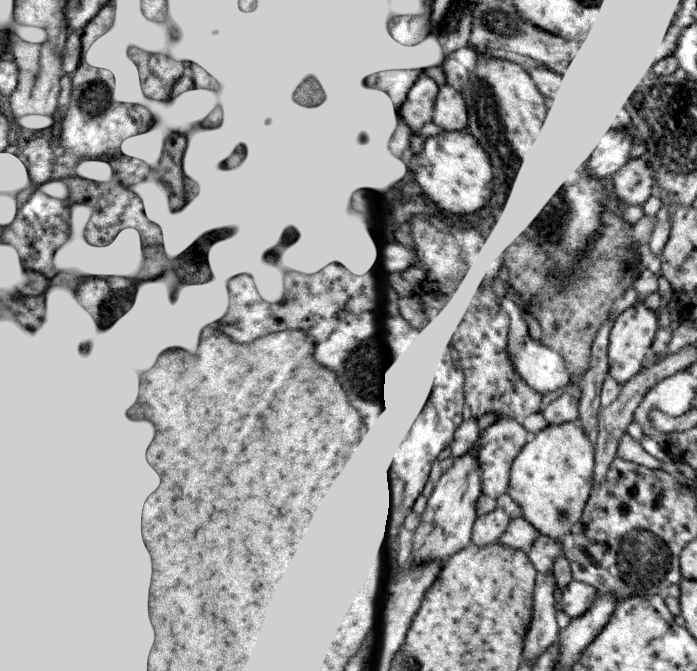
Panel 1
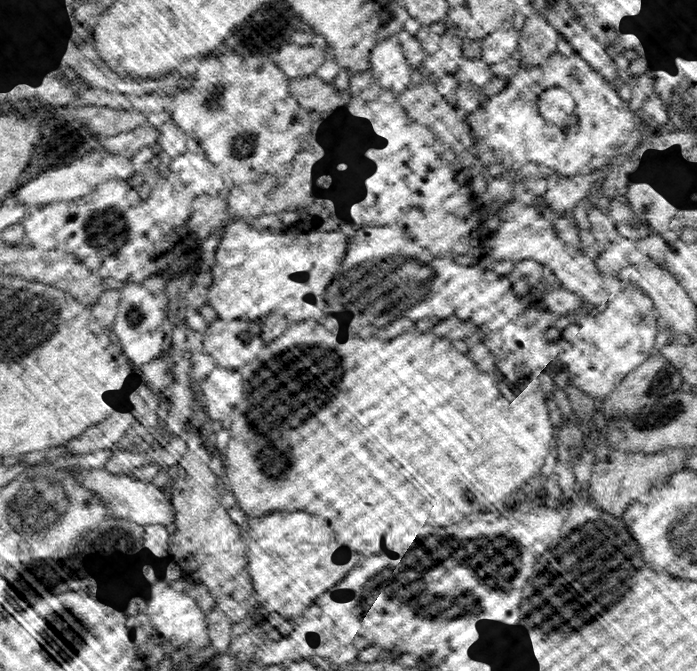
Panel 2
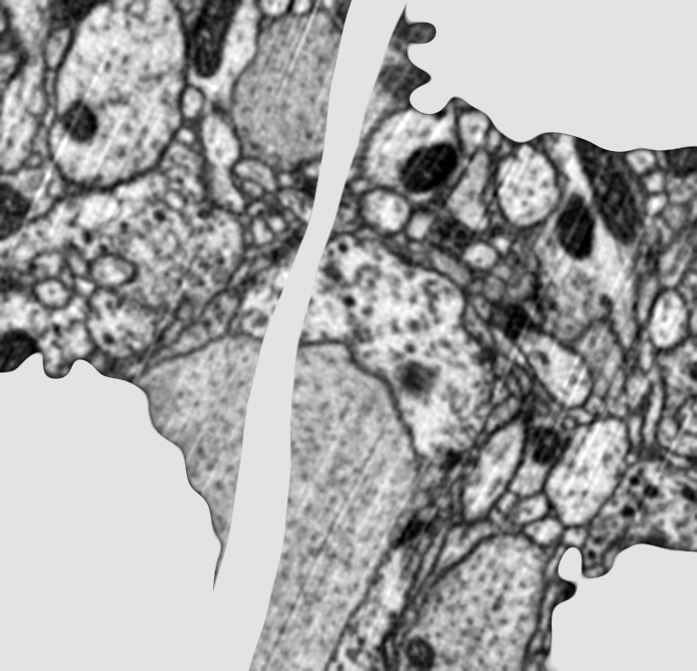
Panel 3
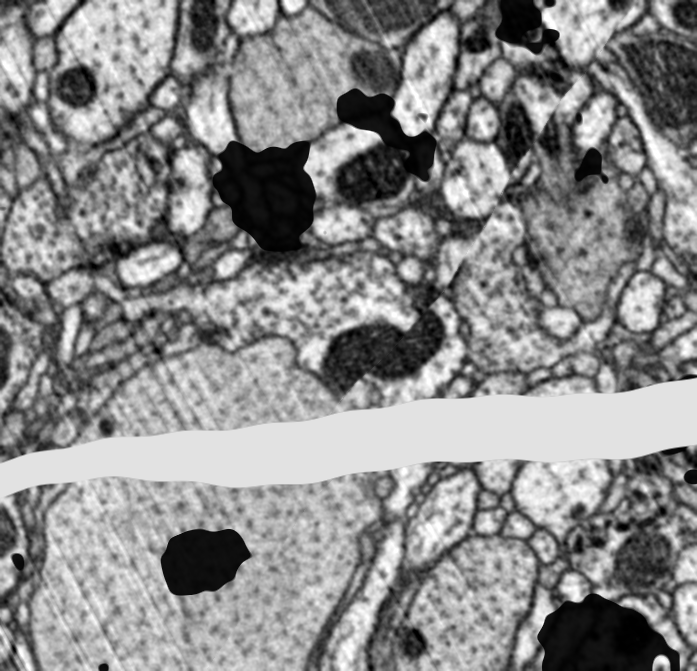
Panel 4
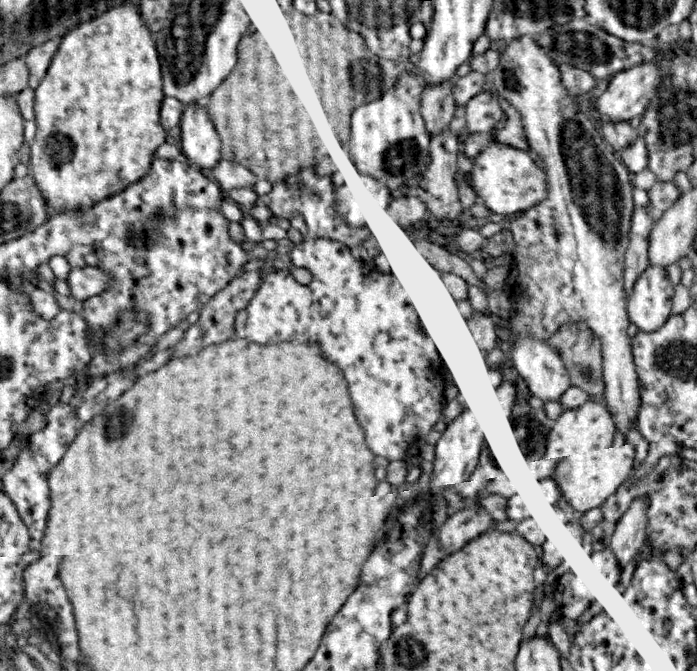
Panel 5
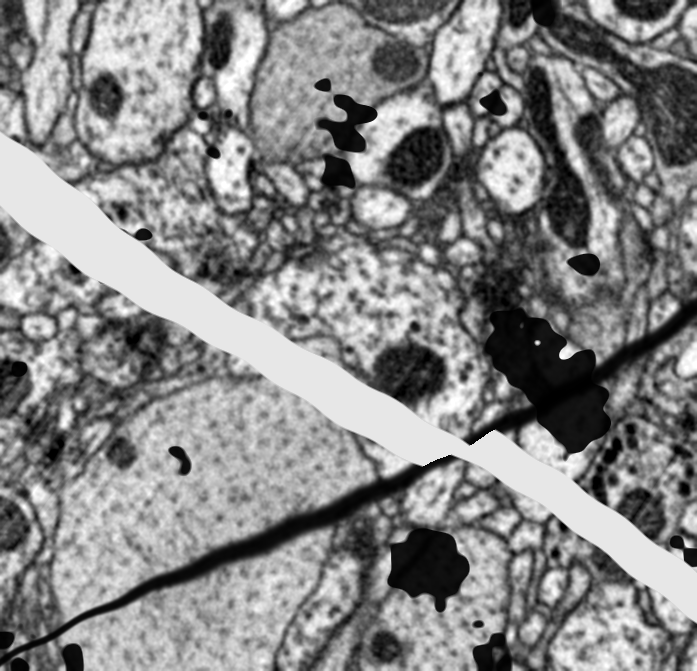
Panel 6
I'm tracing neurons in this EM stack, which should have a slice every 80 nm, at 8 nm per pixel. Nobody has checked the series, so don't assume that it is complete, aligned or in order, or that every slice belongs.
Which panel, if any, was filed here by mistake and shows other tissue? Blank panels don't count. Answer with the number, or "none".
2

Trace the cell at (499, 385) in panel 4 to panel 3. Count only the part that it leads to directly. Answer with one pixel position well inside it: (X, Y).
(546, 442)

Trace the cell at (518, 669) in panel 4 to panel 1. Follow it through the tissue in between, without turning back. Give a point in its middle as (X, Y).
(542, 632)

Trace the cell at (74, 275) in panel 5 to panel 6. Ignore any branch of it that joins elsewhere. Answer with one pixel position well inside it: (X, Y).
(114, 308)

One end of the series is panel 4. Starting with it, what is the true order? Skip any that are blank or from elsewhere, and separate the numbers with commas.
4, 1, 6, 3, 5

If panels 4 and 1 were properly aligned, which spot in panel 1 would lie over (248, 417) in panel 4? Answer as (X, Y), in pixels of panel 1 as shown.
(250, 416)

